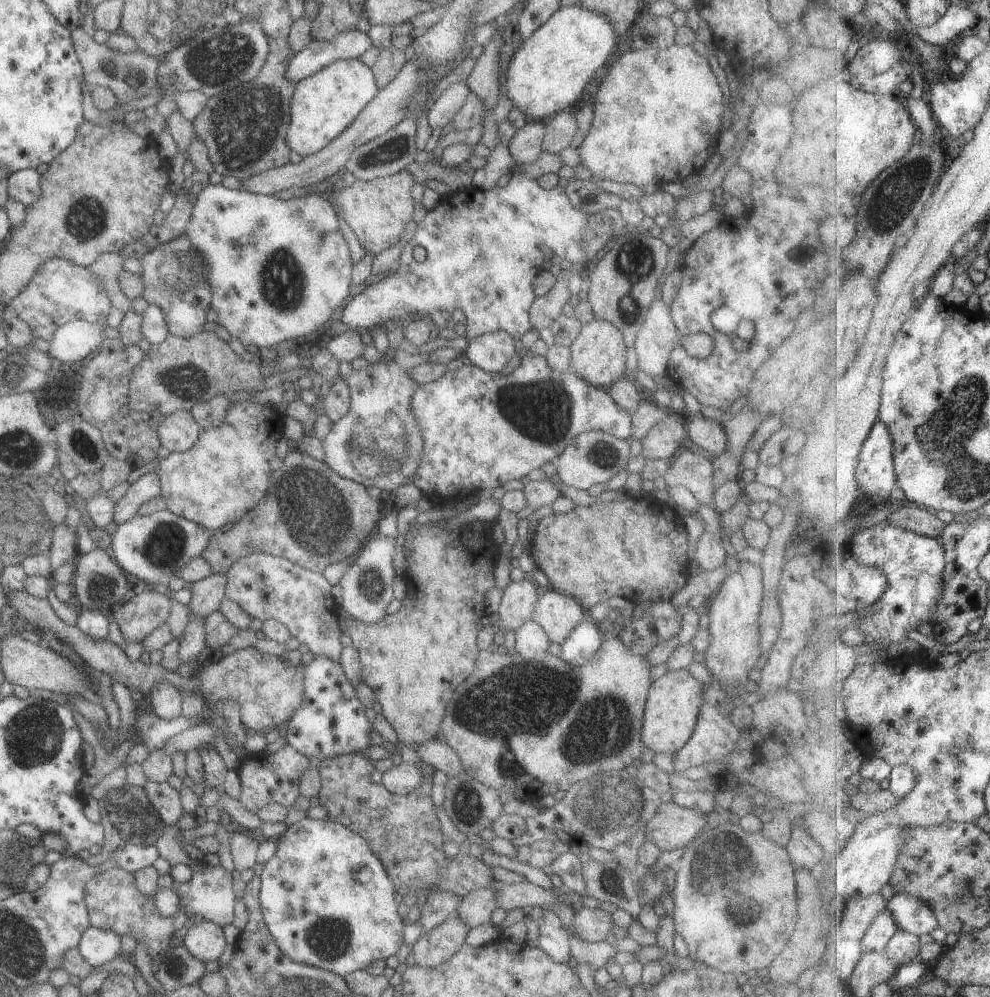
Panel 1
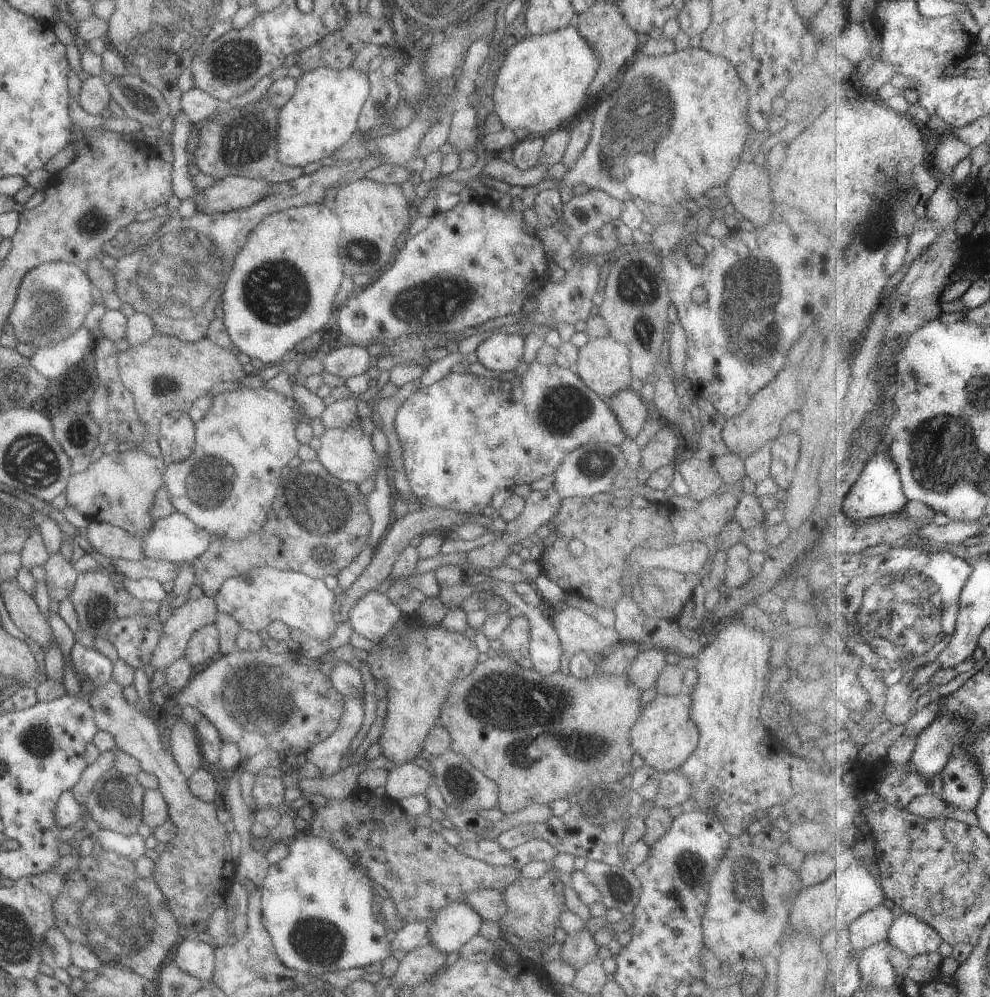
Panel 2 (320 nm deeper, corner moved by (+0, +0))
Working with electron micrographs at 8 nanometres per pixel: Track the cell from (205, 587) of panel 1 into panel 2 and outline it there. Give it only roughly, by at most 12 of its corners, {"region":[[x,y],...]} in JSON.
{"region":[[213,597],[186,599],[162,623],[148,663],[165,670],[191,633],[211,623]]}

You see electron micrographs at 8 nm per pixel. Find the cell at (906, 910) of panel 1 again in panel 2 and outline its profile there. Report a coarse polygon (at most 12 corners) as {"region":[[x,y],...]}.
{"region":[[905,912],[888,940],[912,957],[937,952],[944,941],[929,923]]}

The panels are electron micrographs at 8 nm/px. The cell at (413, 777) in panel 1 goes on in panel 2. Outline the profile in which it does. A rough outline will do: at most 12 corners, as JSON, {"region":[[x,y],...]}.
{"region":[[417,761],[387,773],[386,796],[423,795],[432,775]]}

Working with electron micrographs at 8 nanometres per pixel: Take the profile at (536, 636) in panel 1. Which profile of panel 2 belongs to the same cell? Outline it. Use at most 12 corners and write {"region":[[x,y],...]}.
{"region":[[525,605],[528,658],[557,672],[562,648],[547,612]]}

